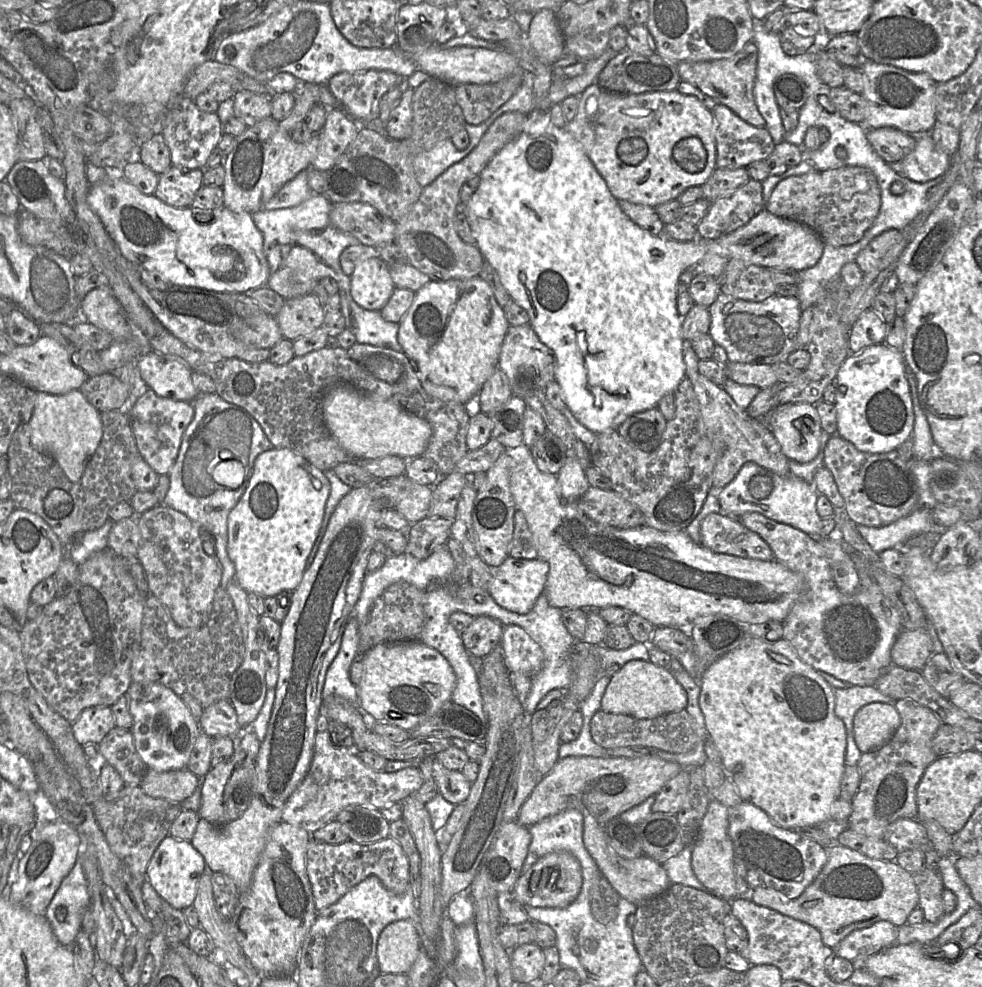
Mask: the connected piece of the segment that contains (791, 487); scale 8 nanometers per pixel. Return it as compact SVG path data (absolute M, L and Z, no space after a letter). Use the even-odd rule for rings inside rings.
M754 462L745 463L735 478L717 492L721 510L728 516L739 518L743 514L757 512L820 538L822 518L816 509L818 495L813 484L794 475L780 476Z

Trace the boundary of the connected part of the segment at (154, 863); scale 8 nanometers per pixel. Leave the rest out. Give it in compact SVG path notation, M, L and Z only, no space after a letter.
M169 835L162 840L151 857L146 869L146 880L167 903L176 909L183 910L193 905L198 882L205 869L206 863L203 856L190 841L178 840Z

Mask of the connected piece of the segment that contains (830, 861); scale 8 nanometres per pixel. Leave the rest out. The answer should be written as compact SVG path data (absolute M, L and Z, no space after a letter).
M838 844L827 848L827 856L827 862L821 872L798 898L790 900L780 892L761 885L751 890L749 899L759 906L768 907L815 927L821 933L823 943L832 949L852 931L867 928L878 921L888 921L897 927L907 923L909 914L918 907L919 901L913 875L896 861L871 859Z

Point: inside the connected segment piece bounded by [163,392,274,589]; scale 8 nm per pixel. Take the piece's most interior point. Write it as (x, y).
(216, 460)

